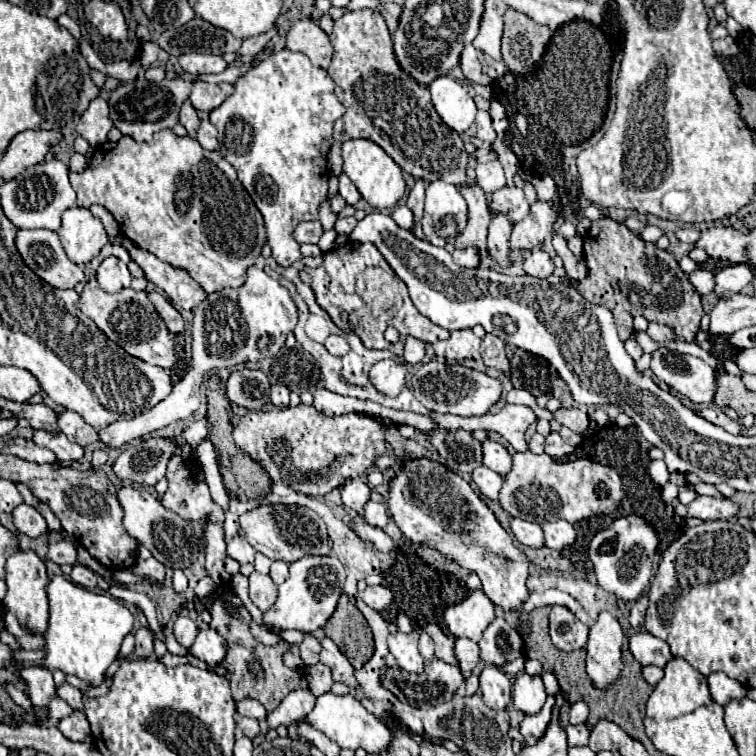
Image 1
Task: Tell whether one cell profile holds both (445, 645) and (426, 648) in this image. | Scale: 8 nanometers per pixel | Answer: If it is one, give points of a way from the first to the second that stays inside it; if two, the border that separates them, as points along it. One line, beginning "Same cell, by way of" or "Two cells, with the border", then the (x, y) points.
Two cells, with the border (419, 631), (428, 633), (428, 635), (430, 635), (430, 637), (432, 638), (432, 641), (435, 645), (435, 658)

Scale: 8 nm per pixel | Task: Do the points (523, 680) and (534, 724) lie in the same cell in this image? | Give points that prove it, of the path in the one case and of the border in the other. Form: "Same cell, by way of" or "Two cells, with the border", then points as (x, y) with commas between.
Two cells, with the border (526, 716), (537, 715), (538, 713), (540, 713), (542, 707), (545, 705), (547, 695)

